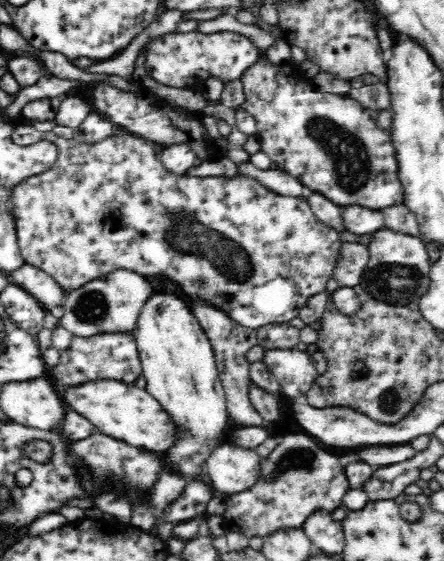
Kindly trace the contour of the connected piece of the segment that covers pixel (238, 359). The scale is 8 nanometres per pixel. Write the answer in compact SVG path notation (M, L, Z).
M188 301L191 312L196 316L200 326L206 332L214 352L219 378L222 382L225 393L225 404L231 423L236 423L240 428L244 427L265 427L265 419L256 411L249 398L250 389L250 363L246 359L246 352L255 345L258 345L257 330L244 327L228 316L226 311L210 305L206 301Z

